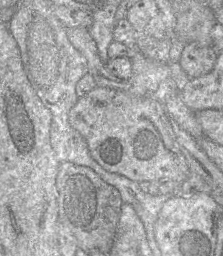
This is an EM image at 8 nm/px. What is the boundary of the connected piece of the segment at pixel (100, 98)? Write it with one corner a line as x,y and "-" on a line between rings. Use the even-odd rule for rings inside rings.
137,53
132,63
129,93
97,87
79,98
69,112
69,122
84,137
92,157
105,170
139,183
170,179
182,184
192,172
175,144
164,103
155,97
160,84
170,78
169,64
151,60
142,53

